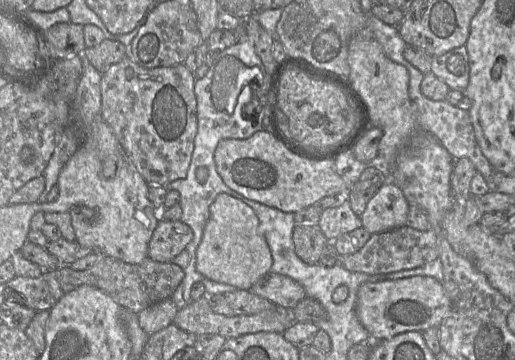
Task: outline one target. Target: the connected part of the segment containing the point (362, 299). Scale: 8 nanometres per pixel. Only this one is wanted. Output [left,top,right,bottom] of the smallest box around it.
[356,276,451,341]

